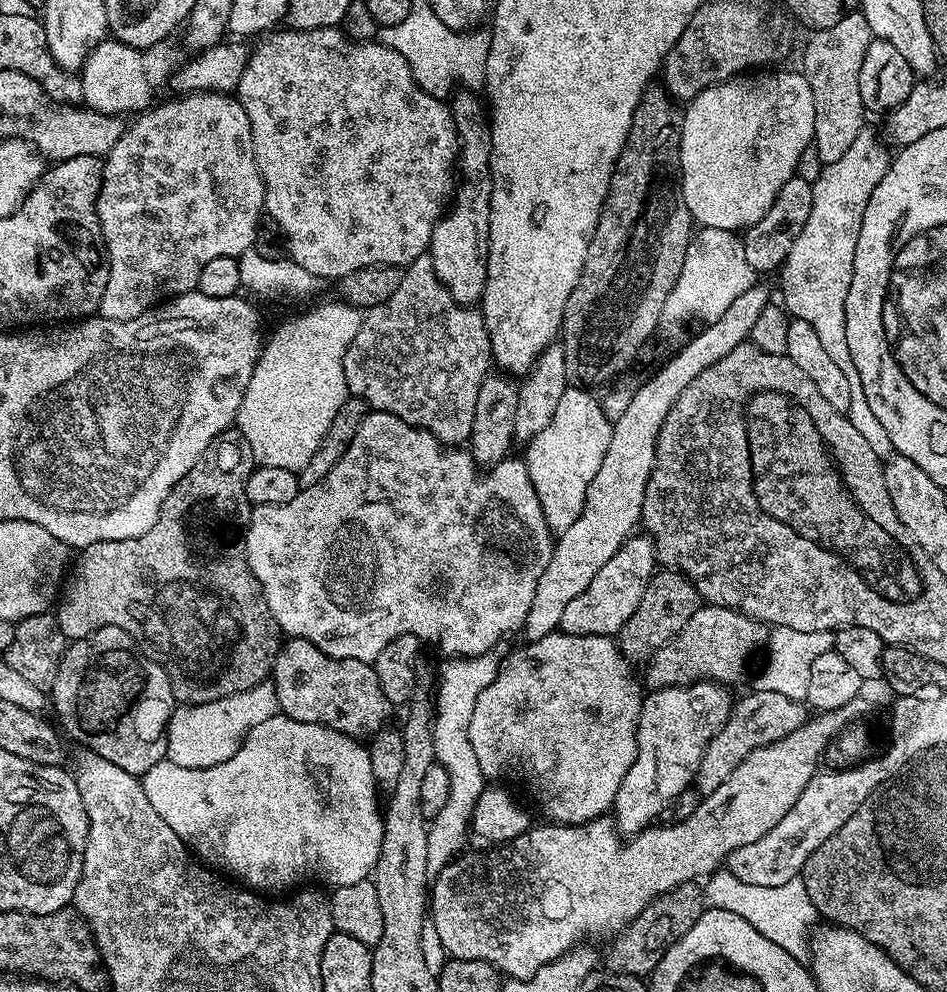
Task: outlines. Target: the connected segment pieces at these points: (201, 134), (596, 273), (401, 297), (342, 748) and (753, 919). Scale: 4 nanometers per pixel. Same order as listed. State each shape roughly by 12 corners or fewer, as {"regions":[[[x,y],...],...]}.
{"regions":[[[189,92],[102,160],[98,312],[133,320],[243,257],[250,118]],[[645,88],[564,311],[607,385],[661,327],[694,221],[681,109]],[[431,255],[364,312],[349,393],[471,437],[493,364],[484,315]],[[277,714],[218,766],[142,777],[162,822],[257,894],[376,871],[357,737]],[[727,870],[703,881],[707,907],[746,918],[803,961],[816,907],[803,879],[750,886]]]}

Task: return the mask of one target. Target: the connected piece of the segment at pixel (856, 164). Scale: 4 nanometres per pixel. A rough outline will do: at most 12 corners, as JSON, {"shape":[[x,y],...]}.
{"shape":[[865,126],[811,181],[778,272],[789,317],[846,352],[866,202],[890,163]]}

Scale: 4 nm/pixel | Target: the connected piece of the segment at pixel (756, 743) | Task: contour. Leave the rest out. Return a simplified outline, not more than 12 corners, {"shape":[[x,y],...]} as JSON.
{"shape":[[749,691],[733,703],[694,781],[713,793],[754,749],[808,718],[798,700]]}

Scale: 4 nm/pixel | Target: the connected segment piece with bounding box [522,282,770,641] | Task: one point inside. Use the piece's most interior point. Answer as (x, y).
(612, 502)

